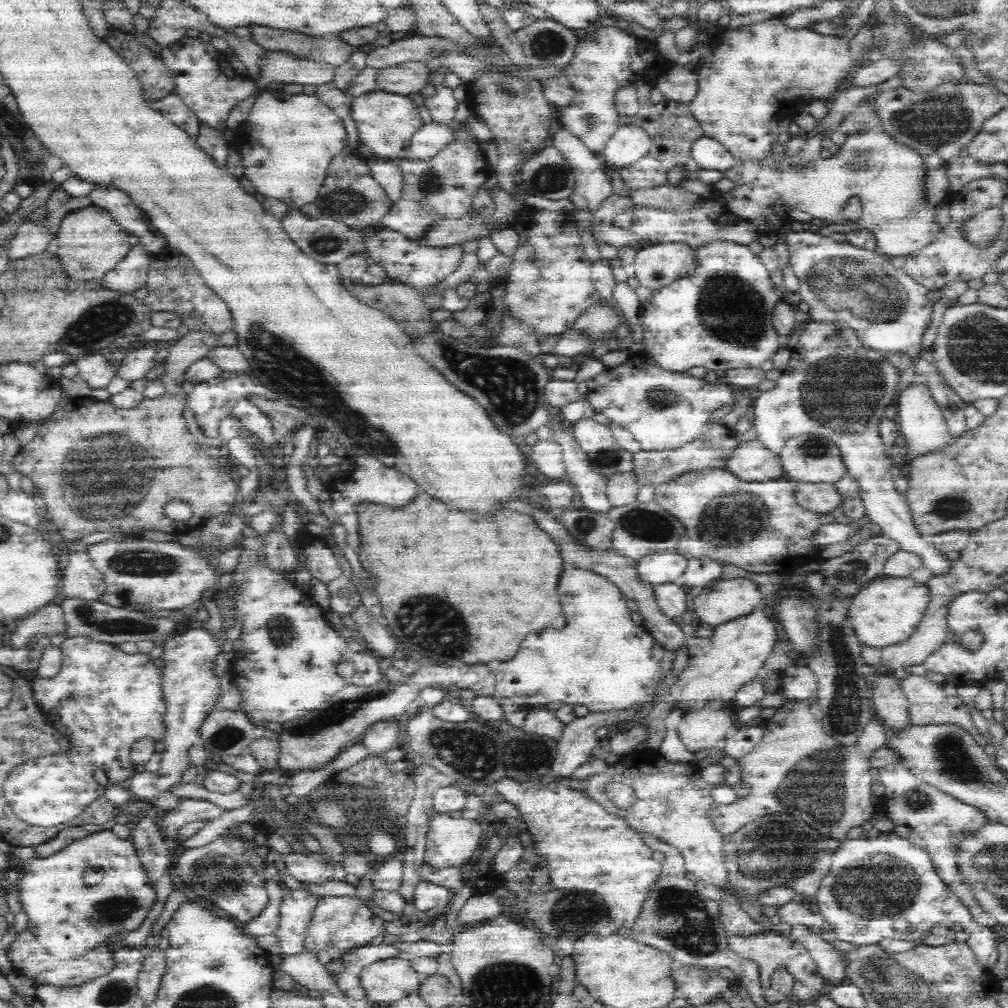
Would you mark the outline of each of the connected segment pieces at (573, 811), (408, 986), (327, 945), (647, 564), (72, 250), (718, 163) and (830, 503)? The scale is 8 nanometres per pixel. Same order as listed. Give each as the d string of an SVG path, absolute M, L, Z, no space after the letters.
M506 778L498 782L496 790L510 802L514 802L516 810L520 810L522 820L528 824L530 834L536 840L538 852L548 860L548 876L558 892L572 892L572 890L590 890L592 894L598 894L604 900L604 906L608 910L610 922L618 930L632 930L640 922L644 914L644 906L648 898L654 892L654 886L658 878L662 876L662 862L656 862L652 858L654 850L640 838L640 834L626 824L626 818L618 812L608 812L608 804L602 806L602 802L594 800L586 792L572 790L562 786L560 782L554 784L540 784L540 782L518 782L514 778Z
M388 958L370 964L366 970L358 970L360 984L368 994L368 1000L378 1004L394 1004L410 994L416 994L422 980L410 964L410 958Z
M316 896L316 906L312 912L312 920L308 924L304 936L304 952L334 952L334 956L344 956L352 950L376 944L386 940L384 920L376 916L358 896Z
M658 552L648 554L636 562L636 572L642 582L648 582L652 588L664 586L670 582L680 582L686 574L688 560L678 556L676 552Z
M94 204L90 208L82 208L64 216L54 234L54 240L58 242L60 262L68 276L74 280L104 278L106 274L110 274L110 270L114 270L120 264L120 260L132 248L128 244L128 234L120 230L120 226L114 222L114 216L108 210Z
M706 136L694 142L692 158L694 166L700 170L720 170L722 174L726 174L730 168L736 166L734 156L718 140Z
M796 482L794 484L796 502L812 512L834 512L844 500L834 484L814 484L814 482Z

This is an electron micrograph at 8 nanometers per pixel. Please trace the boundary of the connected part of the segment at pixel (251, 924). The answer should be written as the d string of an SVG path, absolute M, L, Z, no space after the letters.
M278 878L268 880L266 890L268 890L268 904L266 904L266 908L262 908L256 914L256 918L238 924L240 932L250 936L250 938L274 934L274 930L280 928L280 916L282 916L280 908L282 908L284 896L288 896L288 890L284 888L284 884Z

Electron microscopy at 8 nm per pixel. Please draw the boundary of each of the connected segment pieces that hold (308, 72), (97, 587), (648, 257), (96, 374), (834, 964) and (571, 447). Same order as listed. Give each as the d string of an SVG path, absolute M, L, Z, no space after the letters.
M262 50L262 58L260 58L260 82L264 82L264 86L278 82L278 84L298 84L298 86L324 86L334 82L336 76L336 68L328 66L324 62L312 62L312 60L300 60L298 56L290 54L290 52L280 52L280 50Z
M72 552L60 588L64 590L66 600L100 602L106 594L106 578L94 568L88 552Z
M656 244L636 252L636 272L640 286L658 290L694 268L692 248L686 244Z
M98 352L98 354L84 354L80 358L74 360L74 364L80 370L80 376L88 382L90 388L98 390L98 388L108 388L110 380L114 376L118 376L116 372L116 362L106 354L106 352Z
M792 924L788 926L790 934L812 954L812 958L818 964L818 972L826 978L828 986L840 986L846 982L846 974L844 974L844 962L840 960L840 956L836 956L830 948L830 944L826 944L818 932L814 932L814 928L810 928L808 924Z
M548 420L544 426L538 426L536 436L540 442L554 442L560 446L566 462L566 478L576 488L576 494L582 496L584 508L594 512L606 512L612 508L606 498L606 480L592 468L582 446L568 432L552 430L550 422L552 420Z

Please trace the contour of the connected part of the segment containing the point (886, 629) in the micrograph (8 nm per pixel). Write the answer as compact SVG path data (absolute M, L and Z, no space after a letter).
M884 576L882 580L872 582L872 586L866 586L866 590L862 590L852 598L848 616L864 648L884 650L908 640L918 630L922 616L926 614L928 602L930 602L930 594L924 584L918 584L912 578Z

